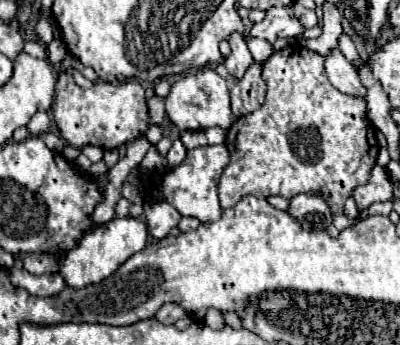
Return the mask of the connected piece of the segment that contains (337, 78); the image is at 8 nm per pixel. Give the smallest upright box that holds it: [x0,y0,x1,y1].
[326,50,366,98]

